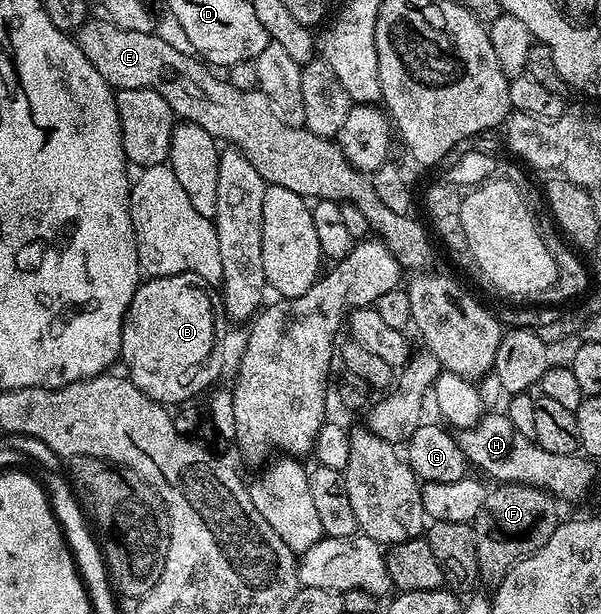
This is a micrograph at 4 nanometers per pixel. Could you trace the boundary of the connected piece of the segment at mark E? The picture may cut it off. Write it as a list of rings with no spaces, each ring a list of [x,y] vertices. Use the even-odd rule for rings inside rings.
[[[88,17],[77,31],[77,41],[85,60],[105,76],[115,90],[149,88],[157,96],[165,96],[176,119],[192,122],[223,144],[234,144],[243,151],[253,168],[261,172],[263,181],[289,188],[306,200],[333,200],[361,208],[368,227],[393,252],[404,271],[419,272],[431,262],[432,235],[411,214],[393,212],[377,197],[370,177],[361,173],[341,152],[338,141],[309,132],[306,126],[290,126],[273,112],[269,96],[261,91],[233,88],[226,77],[219,78],[208,63],[178,50],[166,42],[159,32],[129,32],[106,17]]]

